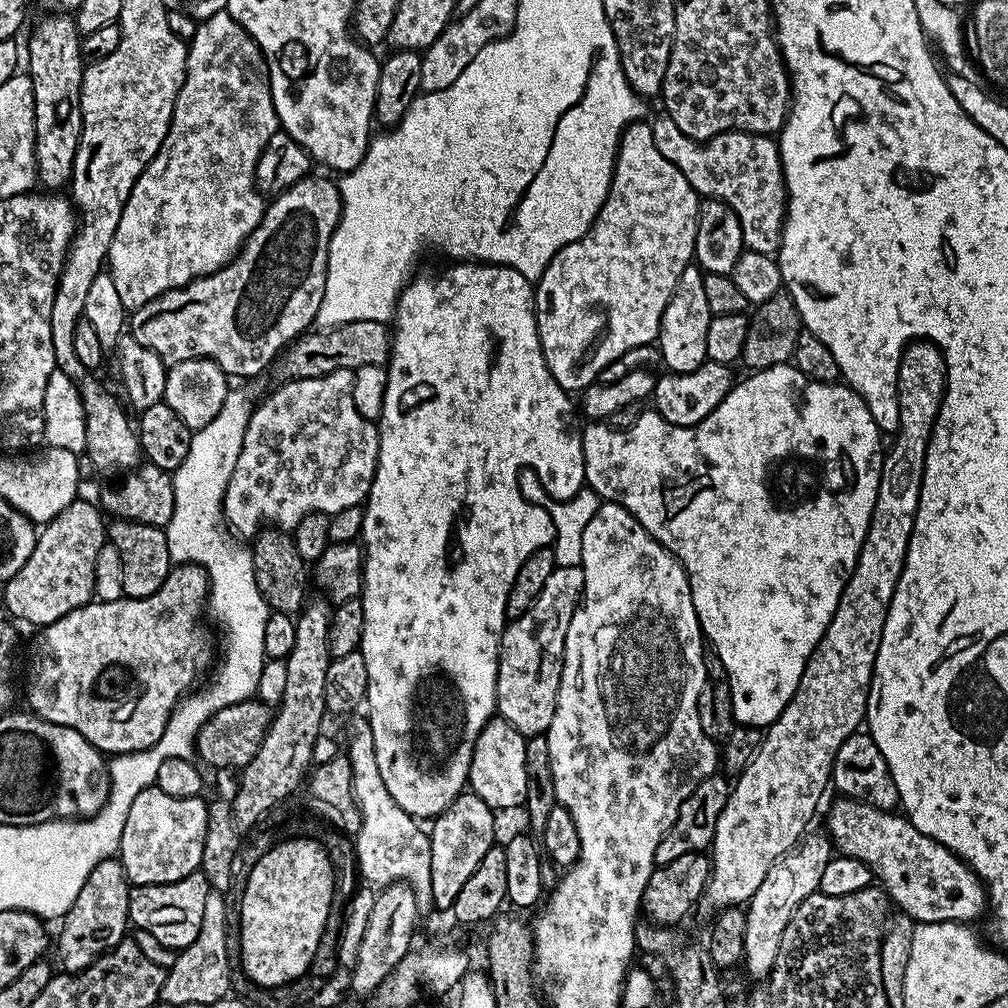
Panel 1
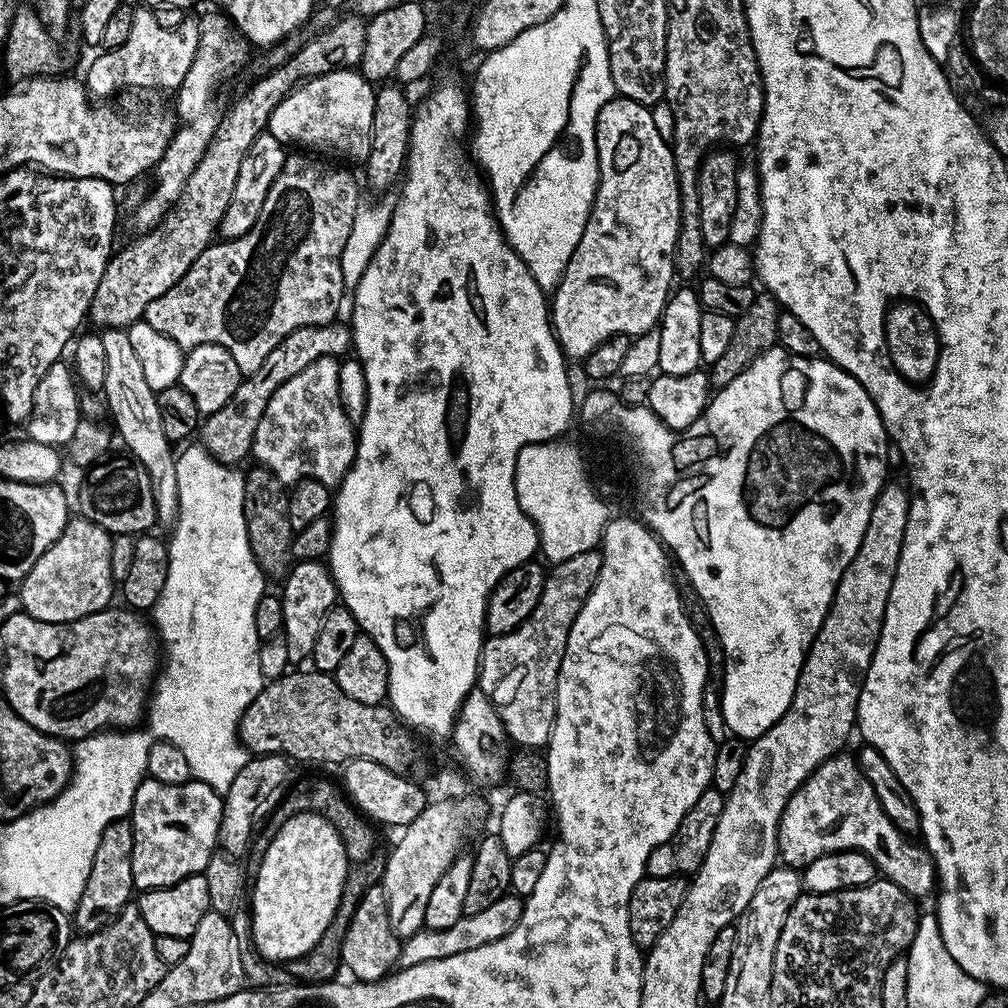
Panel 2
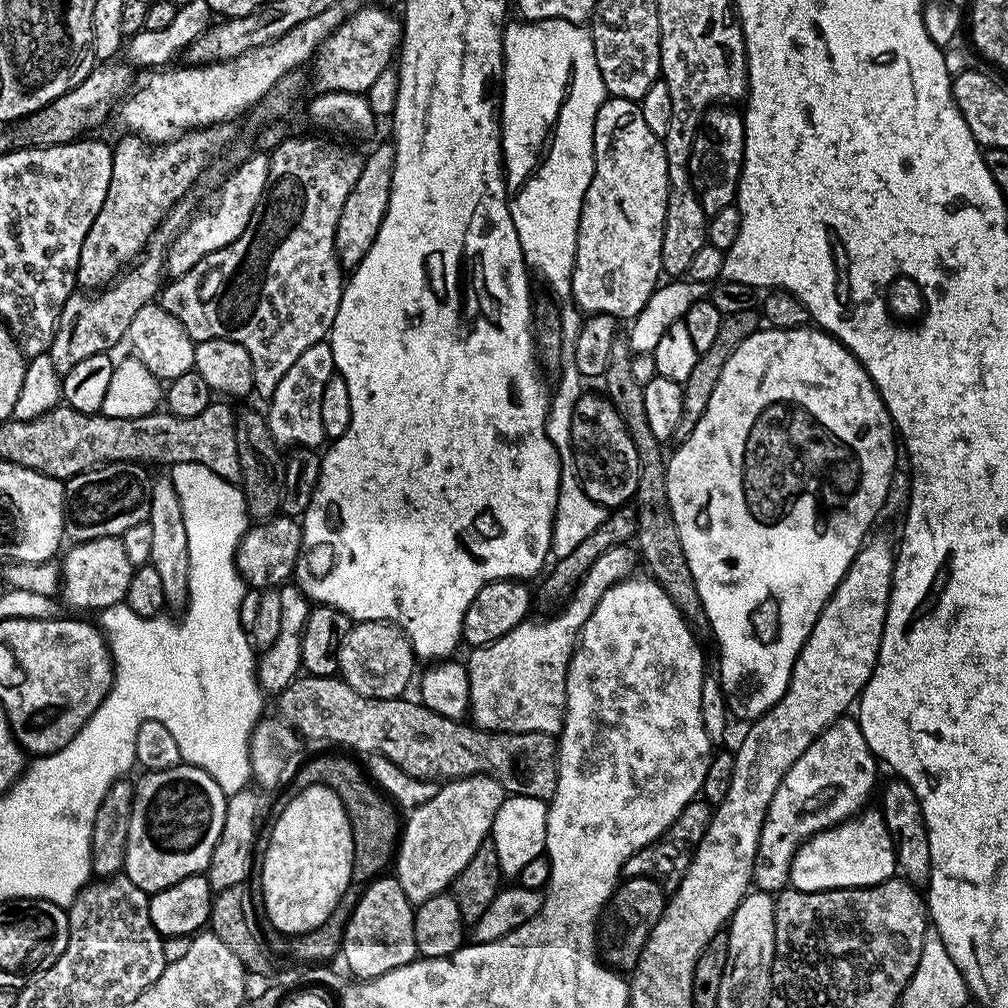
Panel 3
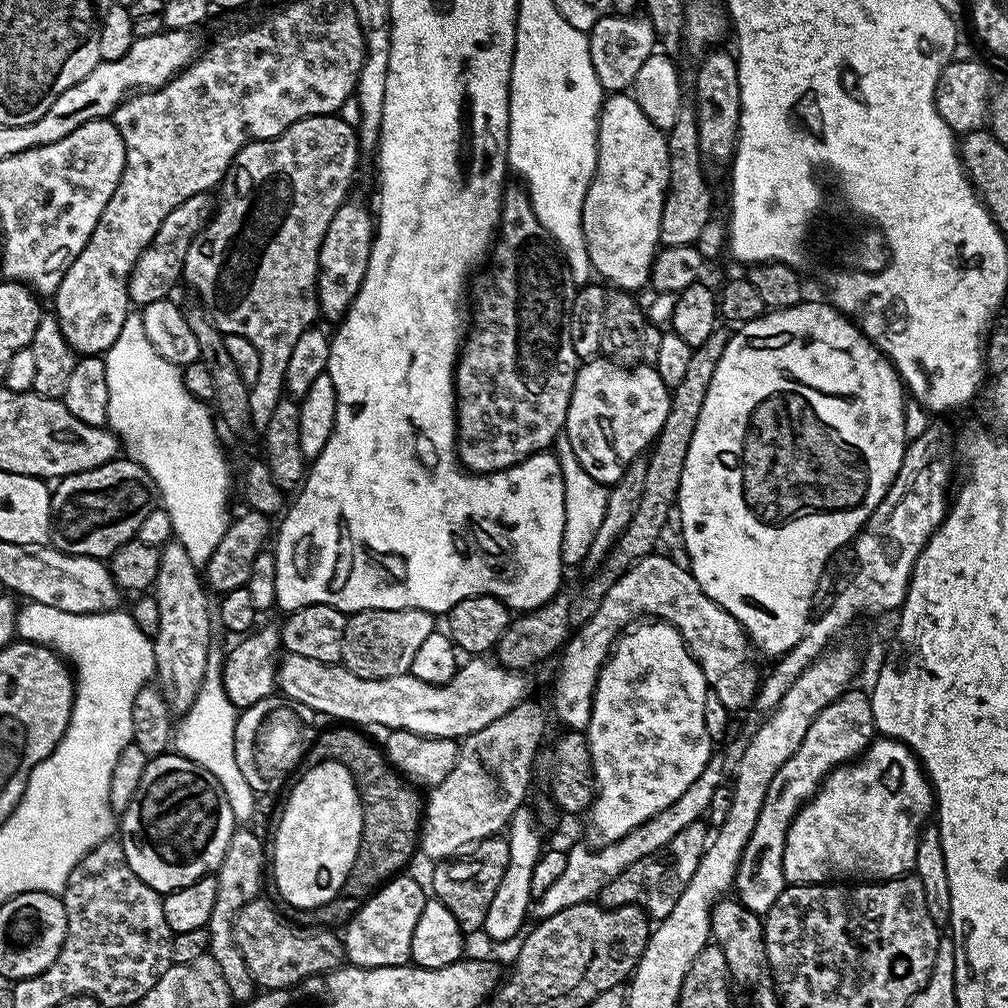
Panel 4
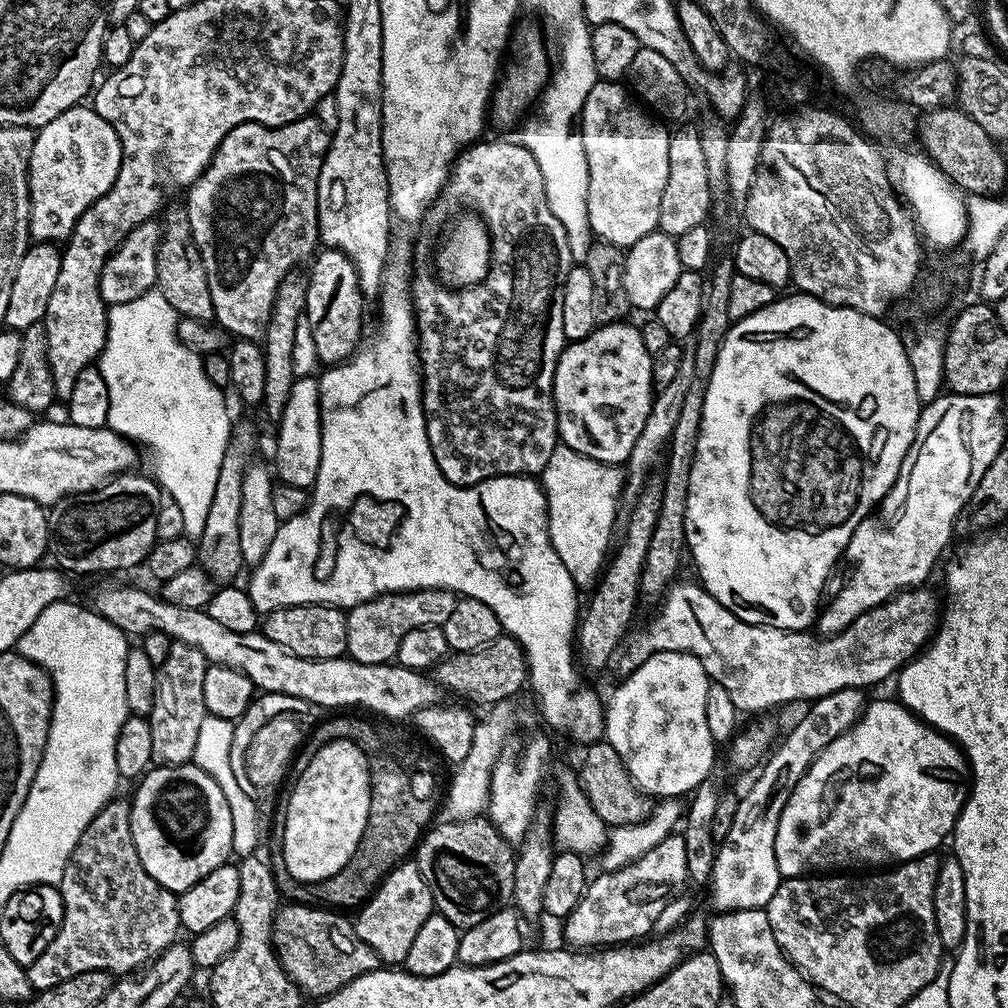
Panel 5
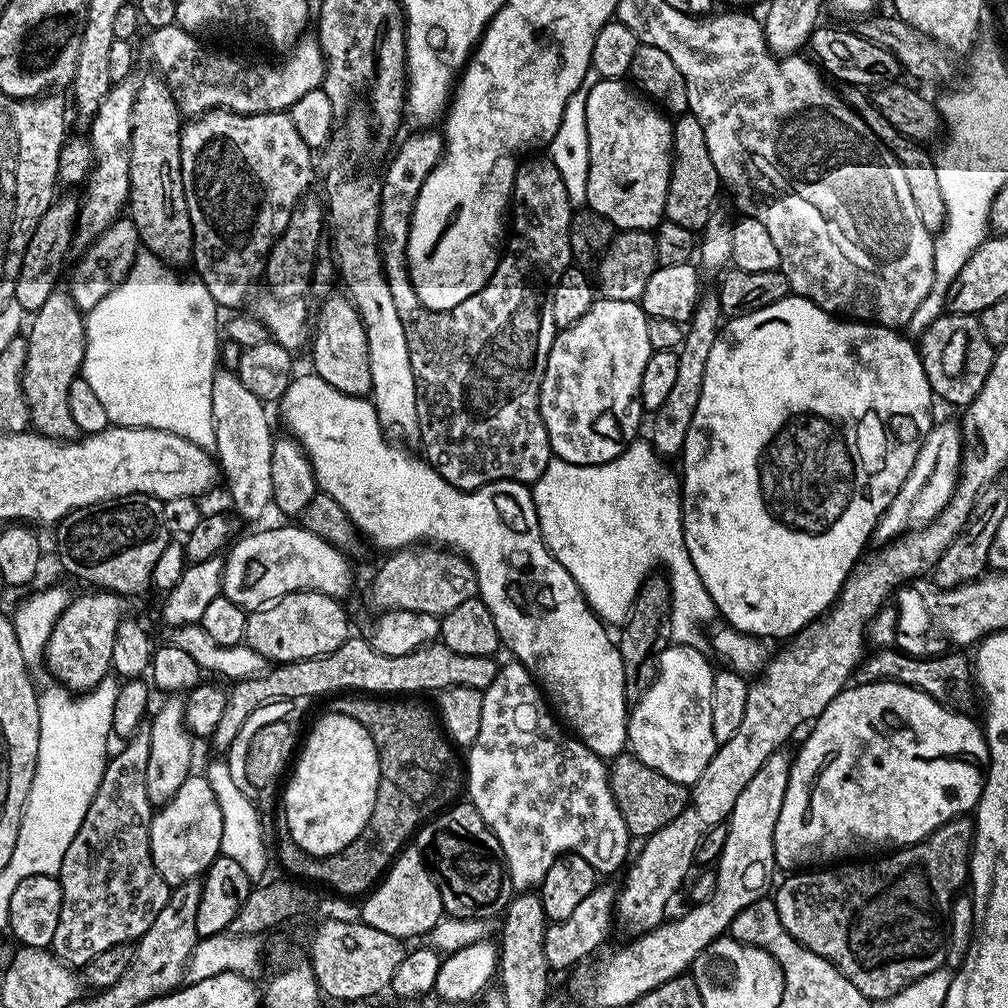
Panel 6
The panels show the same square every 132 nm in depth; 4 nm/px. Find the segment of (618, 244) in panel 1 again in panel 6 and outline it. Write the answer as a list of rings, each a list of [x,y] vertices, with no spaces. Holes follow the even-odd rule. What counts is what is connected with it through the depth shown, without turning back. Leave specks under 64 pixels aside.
[[[600,78],[595,82],[597,84],[593,88],[587,89],[586,98],[587,207],[596,215],[608,219],[616,230],[655,229],[665,219],[664,203],[668,197],[668,180],[672,177],[673,121],[655,103],[649,102],[639,91],[629,87],[623,79]]]

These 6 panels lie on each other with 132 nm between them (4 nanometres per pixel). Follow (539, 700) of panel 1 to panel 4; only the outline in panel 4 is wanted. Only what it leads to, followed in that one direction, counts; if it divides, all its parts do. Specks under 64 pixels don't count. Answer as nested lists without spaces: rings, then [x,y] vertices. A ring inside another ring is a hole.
[[[660,555],[647,556],[630,566],[626,574],[622,574],[618,582],[606,590],[606,598],[602,598],[598,610],[594,610],[592,617],[572,632],[559,653],[560,673],[552,688],[552,708],[565,724],[565,729],[587,729],[596,679],[608,661],[613,644],[629,625],[644,617],[655,618],[678,630],[706,678],[708,691],[718,694],[722,706],[726,706],[729,713],[736,714],[736,711],[739,713],[747,709],[756,697],[758,672],[756,676],[756,668],[748,657],[750,641],[744,627],[704,593],[683,563],[675,564],[670,557]],[[284,654],[279,657],[278,667],[276,670],[276,682],[279,691],[283,693],[287,699],[294,702],[302,702],[304,708],[314,710],[321,717],[333,716],[333,721],[347,722],[352,726],[365,726],[364,724],[381,724],[384,730],[393,728],[401,728],[402,730],[410,730],[419,736],[437,736],[438,738],[446,738],[447,740],[459,741],[461,738],[474,734],[478,730],[482,730],[482,726],[490,726],[490,722],[494,722],[498,718],[502,718],[502,714],[506,714],[510,710],[514,710],[514,706],[525,703],[528,692],[527,675],[524,672],[514,672],[511,668],[504,668],[502,665],[492,658],[468,658],[468,660],[459,665],[454,674],[454,678],[450,678],[450,682],[445,684],[431,684],[430,682],[422,682],[422,678],[414,678],[412,675],[395,676],[394,678],[382,678],[381,680],[371,680],[370,678],[362,678],[358,674],[351,672],[349,668],[345,668],[343,663],[323,664],[322,662],[314,662],[314,658],[302,658],[302,654]]]

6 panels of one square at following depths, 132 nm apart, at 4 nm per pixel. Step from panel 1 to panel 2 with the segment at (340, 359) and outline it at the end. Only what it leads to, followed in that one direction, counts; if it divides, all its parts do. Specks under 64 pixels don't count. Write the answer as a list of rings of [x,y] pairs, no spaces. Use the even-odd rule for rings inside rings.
[[[333,322],[306,326],[286,334],[266,358],[262,358],[262,366],[258,370],[247,373],[241,379],[238,390],[234,390],[234,398],[222,406],[222,410],[214,410],[214,414],[204,416],[198,429],[199,443],[223,464],[240,466],[252,454],[254,434],[258,430],[258,422],[262,422],[262,414],[266,414],[266,406],[270,406],[270,398],[274,398],[274,390],[282,386],[282,382],[290,382],[294,374],[302,374],[310,362],[318,362],[318,358],[334,356],[337,358],[345,355],[344,351],[352,348],[352,330],[347,323]],[[344,352],[344,353],[343,353]]]

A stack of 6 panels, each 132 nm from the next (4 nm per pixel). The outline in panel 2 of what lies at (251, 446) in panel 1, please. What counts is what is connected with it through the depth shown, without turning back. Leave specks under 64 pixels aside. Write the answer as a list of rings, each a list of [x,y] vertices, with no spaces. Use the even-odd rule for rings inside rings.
[[[334,356],[310,362],[310,366],[302,370],[302,374],[294,374],[290,382],[282,382],[282,386],[274,390],[274,398],[270,398],[270,406],[266,406],[262,422],[258,422],[251,459],[259,467],[270,470],[270,474],[274,474],[274,478],[278,478],[278,482],[286,486],[297,484],[300,480],[317,480],[329,486],[338,486],[352,468],[358,432],[350,418],[346,418],[346,410],[342,410],[342,398],[338,398],[339,369],[340,360]]]

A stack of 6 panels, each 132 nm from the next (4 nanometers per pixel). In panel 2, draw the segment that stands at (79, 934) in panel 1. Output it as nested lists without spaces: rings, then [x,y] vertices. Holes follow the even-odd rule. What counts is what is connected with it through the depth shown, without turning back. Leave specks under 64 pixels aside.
[[[131,819],[115,820],[102,830],[102,838],[98,838],[98,850],[94,850],[94,862],[90,862],[90,874],[86,874],[86,882],[82,886],[82,898],[78,898],[78,906],[74,913],[74,924],[81,933],[91,934],[102,930],[116,915],[128,905],[134,896],[134,830]]]

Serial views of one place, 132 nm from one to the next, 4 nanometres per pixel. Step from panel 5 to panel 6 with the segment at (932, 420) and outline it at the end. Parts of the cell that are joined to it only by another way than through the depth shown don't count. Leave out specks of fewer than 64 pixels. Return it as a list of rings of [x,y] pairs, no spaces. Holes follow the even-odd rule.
[[[944,420],[933,423],[928,431],[928,437],[924,439],[924,445],[920,447],[918,458],[903,486],[898,490],[894,502],[885,510],[884,517],[876,523],[874,540],[877,545],[883,546],[903,536],[905,532],[914,532],[917,528],[924,528],[932,523],[938,514],[950,502],[950,498],[956,489],[956,483],[960,480],[962,467],[962,428],[959,423],[951,424]]]

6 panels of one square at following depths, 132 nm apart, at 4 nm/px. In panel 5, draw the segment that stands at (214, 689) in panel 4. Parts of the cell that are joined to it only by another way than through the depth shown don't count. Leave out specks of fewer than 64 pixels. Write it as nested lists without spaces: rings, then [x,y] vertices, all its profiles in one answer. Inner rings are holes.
[[[205,716],[202,722],[202,730],[198,730],[198,746],[194,762],[218,786],[222,786],[222,794],[226,794],[226,802],[230,806],[230,822],[232,823],[232,850],[237,857],[243,858],[251,856],[257,851],[260,844],[260,822],[262,816],[256,809],[256,803],[248,797],[246,790],[238,786],[238,778],[234,778],[234,769],[230,766],[230,746],[234,742],[234,724],[233,721],[223,720],[217,716]]]

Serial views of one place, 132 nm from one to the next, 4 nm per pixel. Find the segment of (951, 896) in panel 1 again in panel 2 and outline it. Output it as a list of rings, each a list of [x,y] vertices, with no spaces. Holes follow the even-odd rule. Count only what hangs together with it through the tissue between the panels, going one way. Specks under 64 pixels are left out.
[[[837,754],[829,760],[823,760],[802,782],[799,790],[792,795],[790,802],[782,810],[782,818],[778,826],[778,856],[787,867],[797,870],[807,868],[810,862],[814,862],[823,856],[829,856],[835,852],[861,852],[872,860],[877,873],[883,879],[894,882],[894,886],[902,886],[906,894],[913,898],[920,896],[931,897],[937,891],[936,864],[923,843],[916,844],[911,835],[902,833],[890,818],[886,818],[886,810],[878,802],[878,794],[874,794],[874,786],[862,774],[856,764],[855,755]]]

